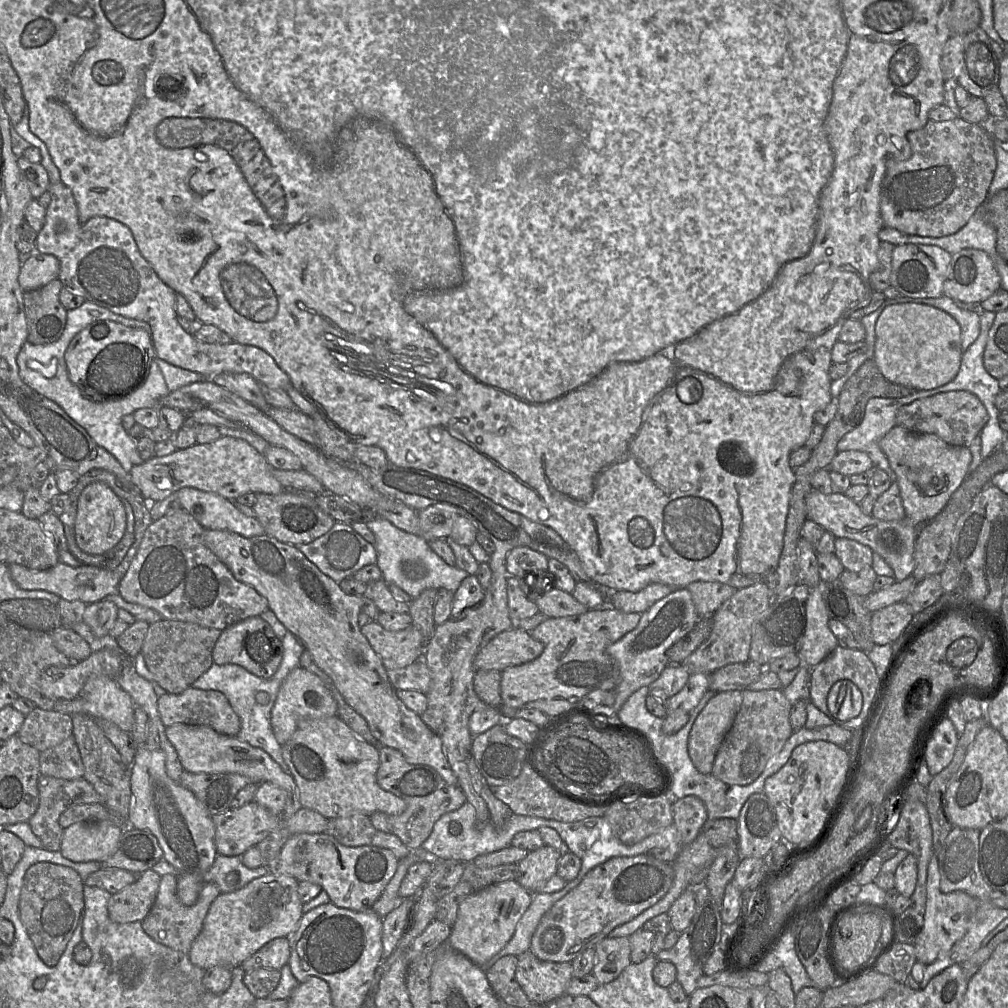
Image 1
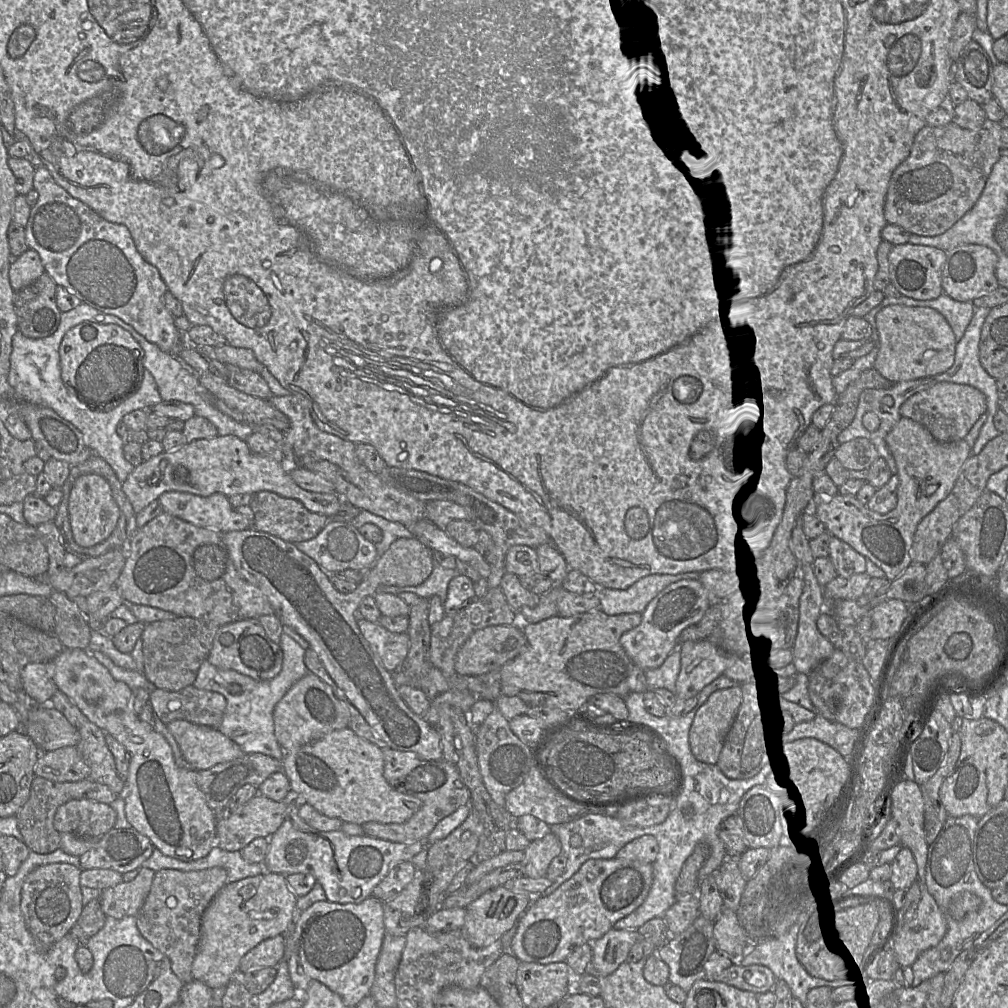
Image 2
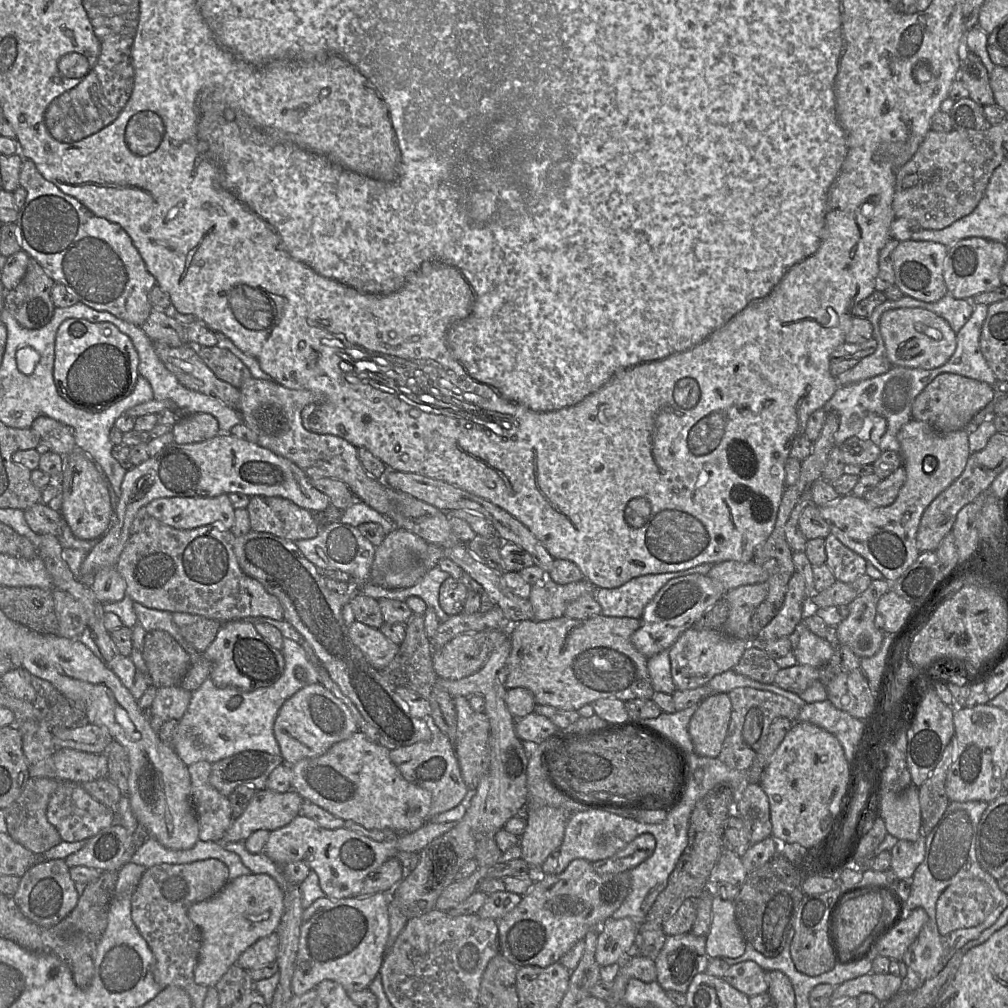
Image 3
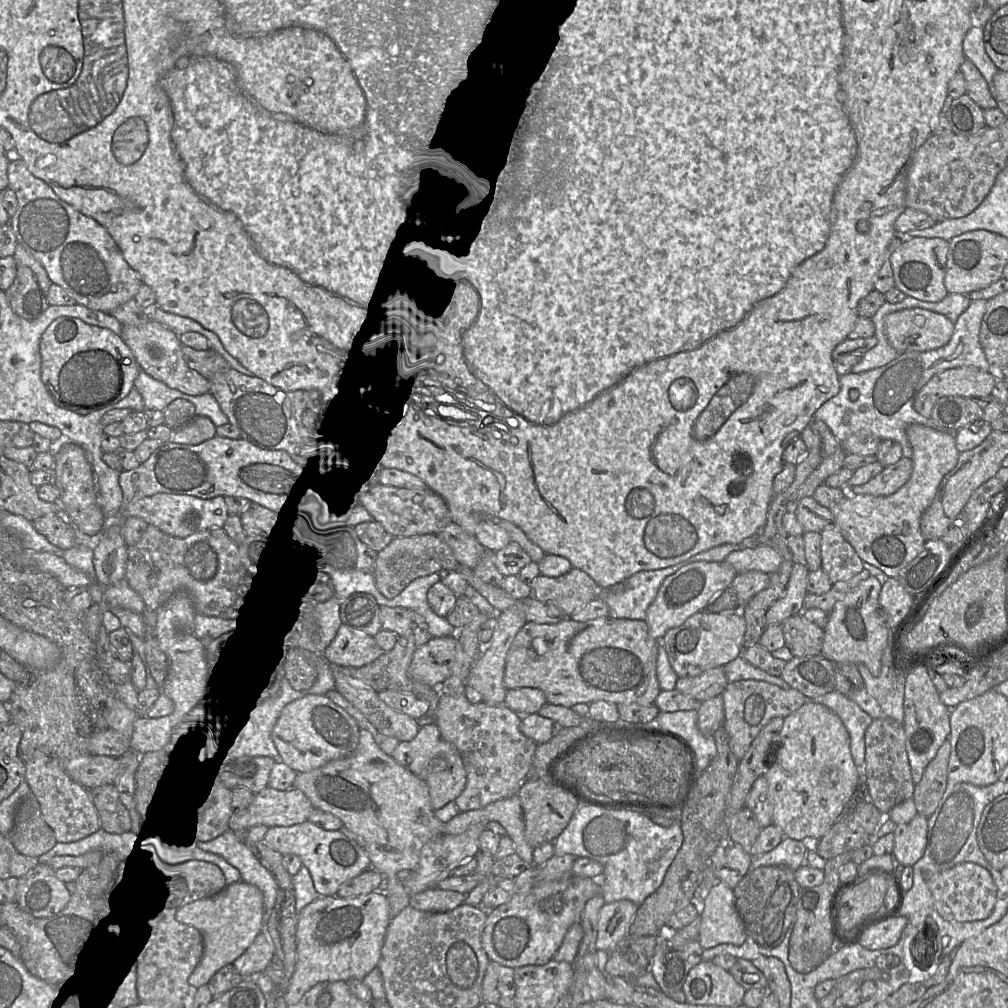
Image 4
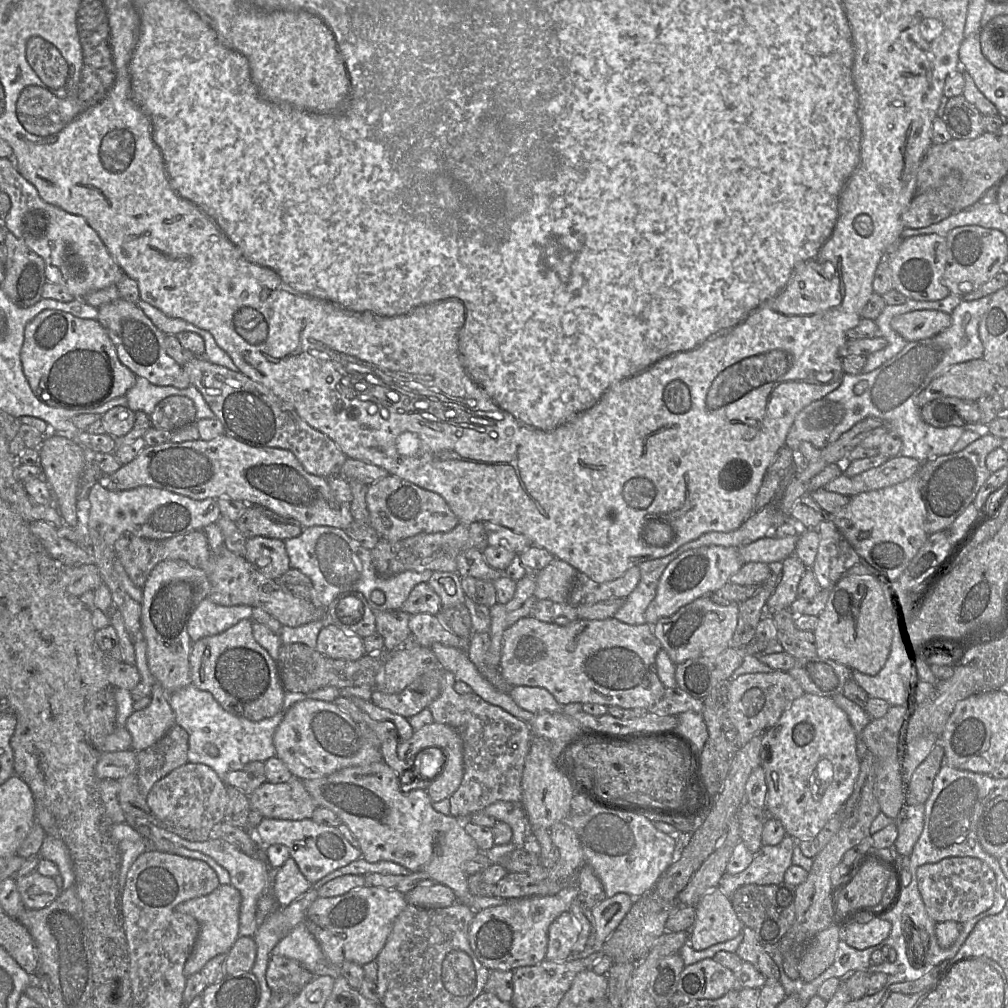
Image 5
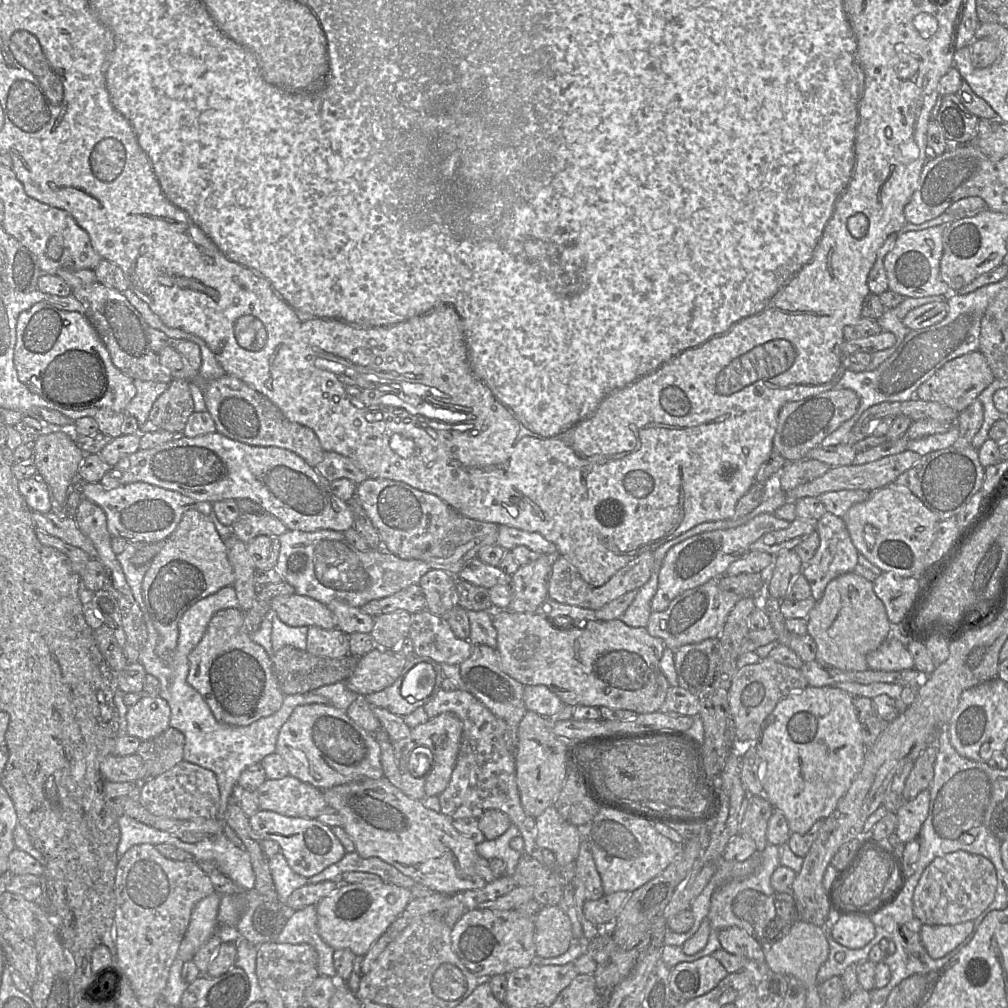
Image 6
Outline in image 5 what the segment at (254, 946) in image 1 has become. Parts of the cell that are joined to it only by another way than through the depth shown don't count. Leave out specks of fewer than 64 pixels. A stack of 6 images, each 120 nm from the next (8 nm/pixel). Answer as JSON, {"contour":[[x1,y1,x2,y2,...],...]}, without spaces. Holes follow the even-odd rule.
{"contour":[[228,884,220,885,212,893,190,899,176,907,176,911,191,915,200,925,198,938,184,965,185,977,199,973,203,966,215,956,228,953,239,938,240,905,240,892,233,885]]}

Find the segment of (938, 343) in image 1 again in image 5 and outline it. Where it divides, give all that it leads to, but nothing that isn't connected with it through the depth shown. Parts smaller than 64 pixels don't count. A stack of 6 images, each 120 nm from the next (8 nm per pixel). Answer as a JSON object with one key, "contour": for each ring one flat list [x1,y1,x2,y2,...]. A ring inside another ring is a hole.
{"contour":[[915,310,895,316,892,329,907,342,935,336,951,325,951,316,937,310]]}

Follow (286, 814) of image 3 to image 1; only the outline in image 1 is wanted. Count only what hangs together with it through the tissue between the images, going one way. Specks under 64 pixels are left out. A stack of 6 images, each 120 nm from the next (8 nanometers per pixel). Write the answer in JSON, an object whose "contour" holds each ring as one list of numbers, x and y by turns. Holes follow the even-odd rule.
{"contour":[[251,801,240,808,213,815,212,819,215,826,214,843,218,854,242,856,275,830,281,816]]}

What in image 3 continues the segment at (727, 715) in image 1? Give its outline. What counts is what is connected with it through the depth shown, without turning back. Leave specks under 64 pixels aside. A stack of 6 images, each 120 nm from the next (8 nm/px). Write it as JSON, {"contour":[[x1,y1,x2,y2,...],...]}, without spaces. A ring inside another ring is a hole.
{"contour":[[728,693,711,694,698,704,688,724,688,732,697,755,719,755,730,717,731,701]]}

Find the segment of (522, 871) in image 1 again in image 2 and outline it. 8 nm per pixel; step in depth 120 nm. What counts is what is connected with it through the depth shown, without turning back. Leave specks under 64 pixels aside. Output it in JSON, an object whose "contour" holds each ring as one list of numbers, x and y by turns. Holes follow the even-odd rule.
{"contour":[[550,832,542,839,530,842,524,853,521,861,523,875,542,878,546,876,551,861,562,853,562,846,558,837]]}

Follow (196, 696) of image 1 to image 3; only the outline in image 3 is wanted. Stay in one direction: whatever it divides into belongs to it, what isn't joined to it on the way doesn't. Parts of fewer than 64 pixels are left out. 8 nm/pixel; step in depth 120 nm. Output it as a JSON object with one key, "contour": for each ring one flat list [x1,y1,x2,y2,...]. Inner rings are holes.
{"contour":[[180,686,158,688,151,706,153,716,164,722,178,720,183,717,190,703,192,692]]}

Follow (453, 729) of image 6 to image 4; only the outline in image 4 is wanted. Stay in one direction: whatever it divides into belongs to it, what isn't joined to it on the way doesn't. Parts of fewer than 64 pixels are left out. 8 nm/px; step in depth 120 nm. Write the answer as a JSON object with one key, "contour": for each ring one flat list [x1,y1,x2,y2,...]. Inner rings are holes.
{"contour":[[435,723,420,726,415,738,411,741,399,742,391,756,427,784,433,811,455,801,466,786,467,773,462,757,455,746,442,737]]}

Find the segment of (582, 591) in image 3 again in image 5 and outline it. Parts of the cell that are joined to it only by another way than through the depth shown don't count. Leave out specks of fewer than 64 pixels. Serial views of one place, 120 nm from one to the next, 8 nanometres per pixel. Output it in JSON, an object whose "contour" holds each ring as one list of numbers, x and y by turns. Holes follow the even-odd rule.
{"contour":[[554,558,543,569,534,572,536,579,535,597,557,603,567,602,578,571,569,563]]}

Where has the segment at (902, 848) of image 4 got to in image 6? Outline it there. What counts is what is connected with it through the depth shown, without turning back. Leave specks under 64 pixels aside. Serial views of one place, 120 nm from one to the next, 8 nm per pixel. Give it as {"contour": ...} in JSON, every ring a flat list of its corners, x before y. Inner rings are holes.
{"contour":[[923,790,915,799,905,801,897,810,897,834,899,841,906,844,917,839,921,827,928,816,930,791]]}

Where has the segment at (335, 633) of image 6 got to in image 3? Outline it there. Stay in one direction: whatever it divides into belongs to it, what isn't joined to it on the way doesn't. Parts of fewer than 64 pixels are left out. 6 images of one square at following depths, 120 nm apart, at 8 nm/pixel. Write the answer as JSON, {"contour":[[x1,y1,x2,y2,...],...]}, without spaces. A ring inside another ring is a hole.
{"contour":[[355,621,348,631,353,644,377,670,387,667,399,650,399,645,387,639,379,629,363,623]]}

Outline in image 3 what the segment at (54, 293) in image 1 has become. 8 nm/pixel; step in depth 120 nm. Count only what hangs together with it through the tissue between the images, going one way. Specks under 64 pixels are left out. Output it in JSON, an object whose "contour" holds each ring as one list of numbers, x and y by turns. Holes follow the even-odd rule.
{"contour":[[30,258,21,282,4,296,4,308,24,328,39,329,47,325,55,306,51,291,55,282,45,269]]}

